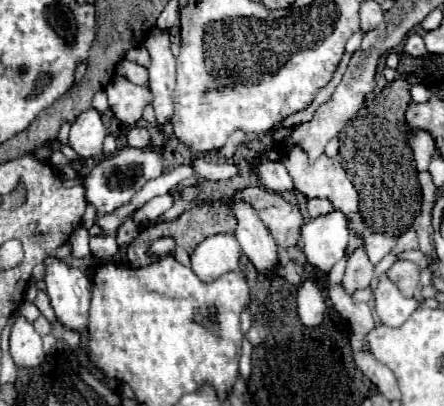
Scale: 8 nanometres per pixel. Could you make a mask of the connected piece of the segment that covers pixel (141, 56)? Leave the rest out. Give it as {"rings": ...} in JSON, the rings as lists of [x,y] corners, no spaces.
{"rings":[[[145,46],[133,48],[131,52],[127,52],[125,58],[127,58],[127,60],[133,60],[133,62],[137,62],[137,64],[141,64],[141,66],[147,66],[147,64],[149,64],[149,52],[147,52]]]}

